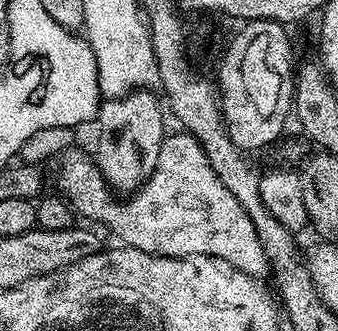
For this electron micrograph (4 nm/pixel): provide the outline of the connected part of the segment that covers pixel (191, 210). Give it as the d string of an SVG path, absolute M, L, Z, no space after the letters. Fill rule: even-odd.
M170 133L163 139L158 164L152 177L139 191L133 192L127 198L130 200L126 204L114 199L118 197L102 178L102 170L98 168L97 162L91 156L89 159L84 152L78 151L79 149L66 151L57 160L57 194L69 203L75 216L82 218L83 215L94 223L103 223L118 238L115 240L121 241L127 247L135 247L144 253L173 259L185 259L192 255L211 255L228 261L228 265L232 265L237 271L242 271L246 275L262 277L262 274L268 271L266 251L262 248L262 241L248 213L244 211L240 201L236 201L236 197L232 197L228 189L224 189L224 181L216 177L216 169L212 169L204 149L196 142L194 136L189 133L181 134Z

